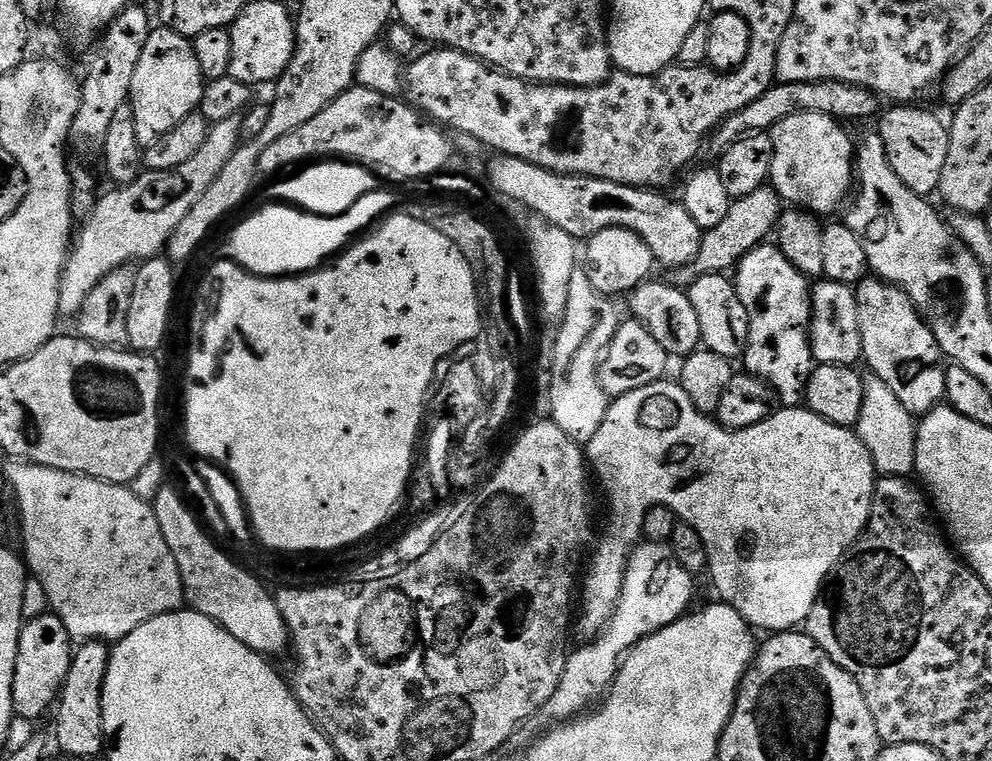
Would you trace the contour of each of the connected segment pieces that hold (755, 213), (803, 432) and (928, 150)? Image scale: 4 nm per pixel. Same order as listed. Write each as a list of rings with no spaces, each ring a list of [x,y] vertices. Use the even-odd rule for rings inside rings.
[[[765,186],[754,190],[754,194],[735,197],[726,218],[722,218],[718,226],[703,233],[700,253],[689,264],[677,267],[671,273],[671,283],[677,288],[687,289],[688,285],[703,276],[731,273],[742,257],[750,254],[750,250],[765,243],[775,233],[781,213],[782,201],[771,187]]]
[[[668,383],[642,386],[642,390],[630,390],[630,394],[615,397],[608,405],[608,413],[602,426],[586,445],[586,459],[595,479],[596,476],[600,479],[600,484],[604,487],[604,496],[608,499],[608,525],[604,528],[604,537],[601,538],[600,545],[598,545],[599,540],[595,545],[597,548],[592,556],[592,576],[582,580],[582,591],[578,596],[578,619],[574,624],[575,631],[580,631],[585,636],[583,639],[591,642],[608,627],[620,601],[620,591],[624,585],[624,572],[628,568],[628,559],[632,556],[633,548],[641,543],[644,534],[644,519],[651,508],[670,509],[676,515],[677,521],[690,525],[700,535],[708,555],[707,571],[712,572],[712,584],[716,587],[717,594],[720,595],[717,597],[734,610],[738,610],[738,614],[742,614],[742,618],[748,621],[753,629],[765,628],[765,633],[775,634],[803,625],[807,621],[810,610],[815,606],[816,599],[820,597],[825,580],[831,576],[842,557],[848,553],[849,548],[860,539],[860,535],[868,527],[878,473],[866,446],[862,446],[860,437],[853,429],[834,426],[826,422],[826,418],[814,414],[806,406],[781,407],[762,422],[758,422],[758,426],[750,426],[734,432],[730,428],[717,424],[711,415],[699,412],[694,402],[690,402],[690,394],[682,390],[680,383]]]
[[[916,106],[889,107],[892,109],[879,117],[878,134],[882,138],[882,146],[886,146],[886,158],[894,174],[898,174],[898,178],[902,178],[904,185],[914,190],[914,194],[928,198],[931,192],[933,195],[939,189],[942,166],[946,166],[946,154],[950,146],[949,125],[945,121],[943,124],[934,113],[924,108],[912,107]]]

